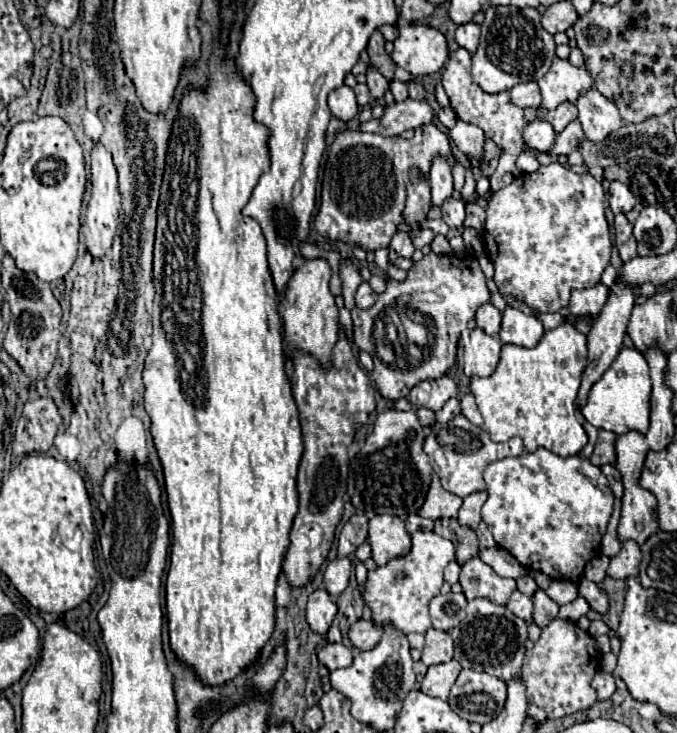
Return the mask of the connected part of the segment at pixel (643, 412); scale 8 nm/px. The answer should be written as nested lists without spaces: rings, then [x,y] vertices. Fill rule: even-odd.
[[[622,348],[612,366],[592,386],[588,402],[580,412],[594,428],[604,428],[614,434],[626,434],[628,430],[646,432],[650,416],[650,392],[652,382],[646,358],[636,348]]]

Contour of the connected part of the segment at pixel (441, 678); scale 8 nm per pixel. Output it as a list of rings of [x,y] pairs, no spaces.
[[[450,660],[446,664],[436,664],[428,668],[428,674],[422,682],[422,692],[428,696],[436,696],[442,700],[448,700],[450,688],[456,682],[458,674],[460,674],[460,664],[456,660]]]

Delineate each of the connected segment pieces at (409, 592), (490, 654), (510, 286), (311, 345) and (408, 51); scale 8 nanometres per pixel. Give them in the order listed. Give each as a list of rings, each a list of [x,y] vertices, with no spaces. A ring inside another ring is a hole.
[[[414,532],[412,550],[406,556],[396,556],[388,564],[368,570],[368,578],[362,588],[362,602],[372,614],[372,624],[376,628],[392,624],[402,634],[424,634],[432,626],[428,618],[428,604],[440,594],[444,582],[442,570],[450,560],[454,560],[454,546],[450,540],[436,532]]]
[[[476,598],[466,606],[466,618],[458,624],[460,638],[454,644],[454,658],[462,668],[472,668],[478,672],[488,672],[504,682],[510,682],[520,674],[520,664],[524,658],[524,642],[528,640],[526,622],[514,616],[506,606],[492,604],[490,600]]]
[[[554,162],[492,194],[484,244],[496,268],[494,282],[502,294],[512,294],[536,312],[558,312],[568,306],[574,288],[600,282],[610,262],[612,240],[604,218],[604,188],[588,172],[574,174]]]
[[[324,258],[306,260],[304,266],[296,268],[288,280],[284,300],[280,302],[280,316],[284,320],[284,338],[288,344],[286,354],[294,350],[314,354],[322,366],[330,366],[330,352],[338,340],[338,308],[334,304],[334,294],[328,288],[332,270]]]
[[[402,24],[398,26],[398,36],[394,40],[394,52],[392,60],[408,70],[412,76],[428,76],[442,68],[442,64],[448,58],[448,42],[444,34],[438,28],[432,28],[428,24]]]

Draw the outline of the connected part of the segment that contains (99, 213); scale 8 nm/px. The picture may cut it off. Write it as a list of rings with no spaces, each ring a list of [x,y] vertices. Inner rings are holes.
[[[96,144],[92,150],[92,198],[88,202],[86,218],[82,224],[84,238],[86,238],[86,250],[88,254],[92,254],[92,258],[102,258],[110,250],[116,236],[116,228],[118,228],[120,208],[121,196],[118,192],[118,178],[116,178],[112,156],[102,144]]]

